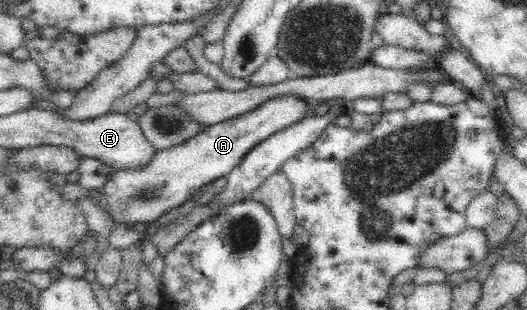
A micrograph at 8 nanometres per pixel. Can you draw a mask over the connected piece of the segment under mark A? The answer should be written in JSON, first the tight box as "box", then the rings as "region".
{"box":[100,95,311,226],"region":[[[291,95],[276,97],[240,117],[206,126],[200,135],[188,139],[182,145],[156,151],[144,169],[112,171],[110,181],[100,189],[104,211],[108,210],[110,223],[124,222],[131,226],[148,223],[169,209],[182,205],[202,185],[227,176],[258,143],[310,113],[311,105],[305,99],[296,99]]]}

